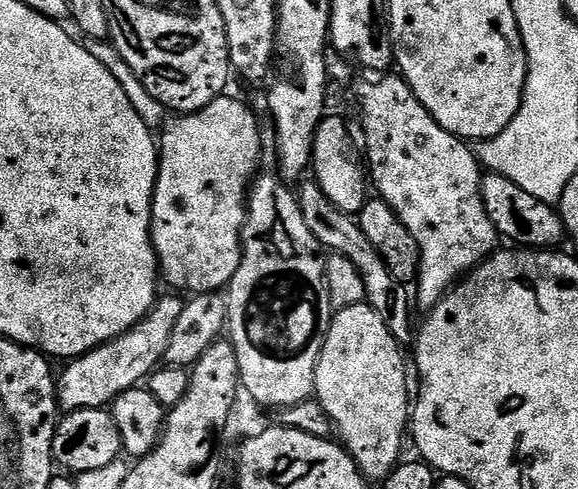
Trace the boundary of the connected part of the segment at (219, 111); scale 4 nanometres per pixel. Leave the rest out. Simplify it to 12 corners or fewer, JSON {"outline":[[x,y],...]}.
{"outline":[[230,95],[159,137],[153,247],[186,294],[241,262],[261,161]]}

